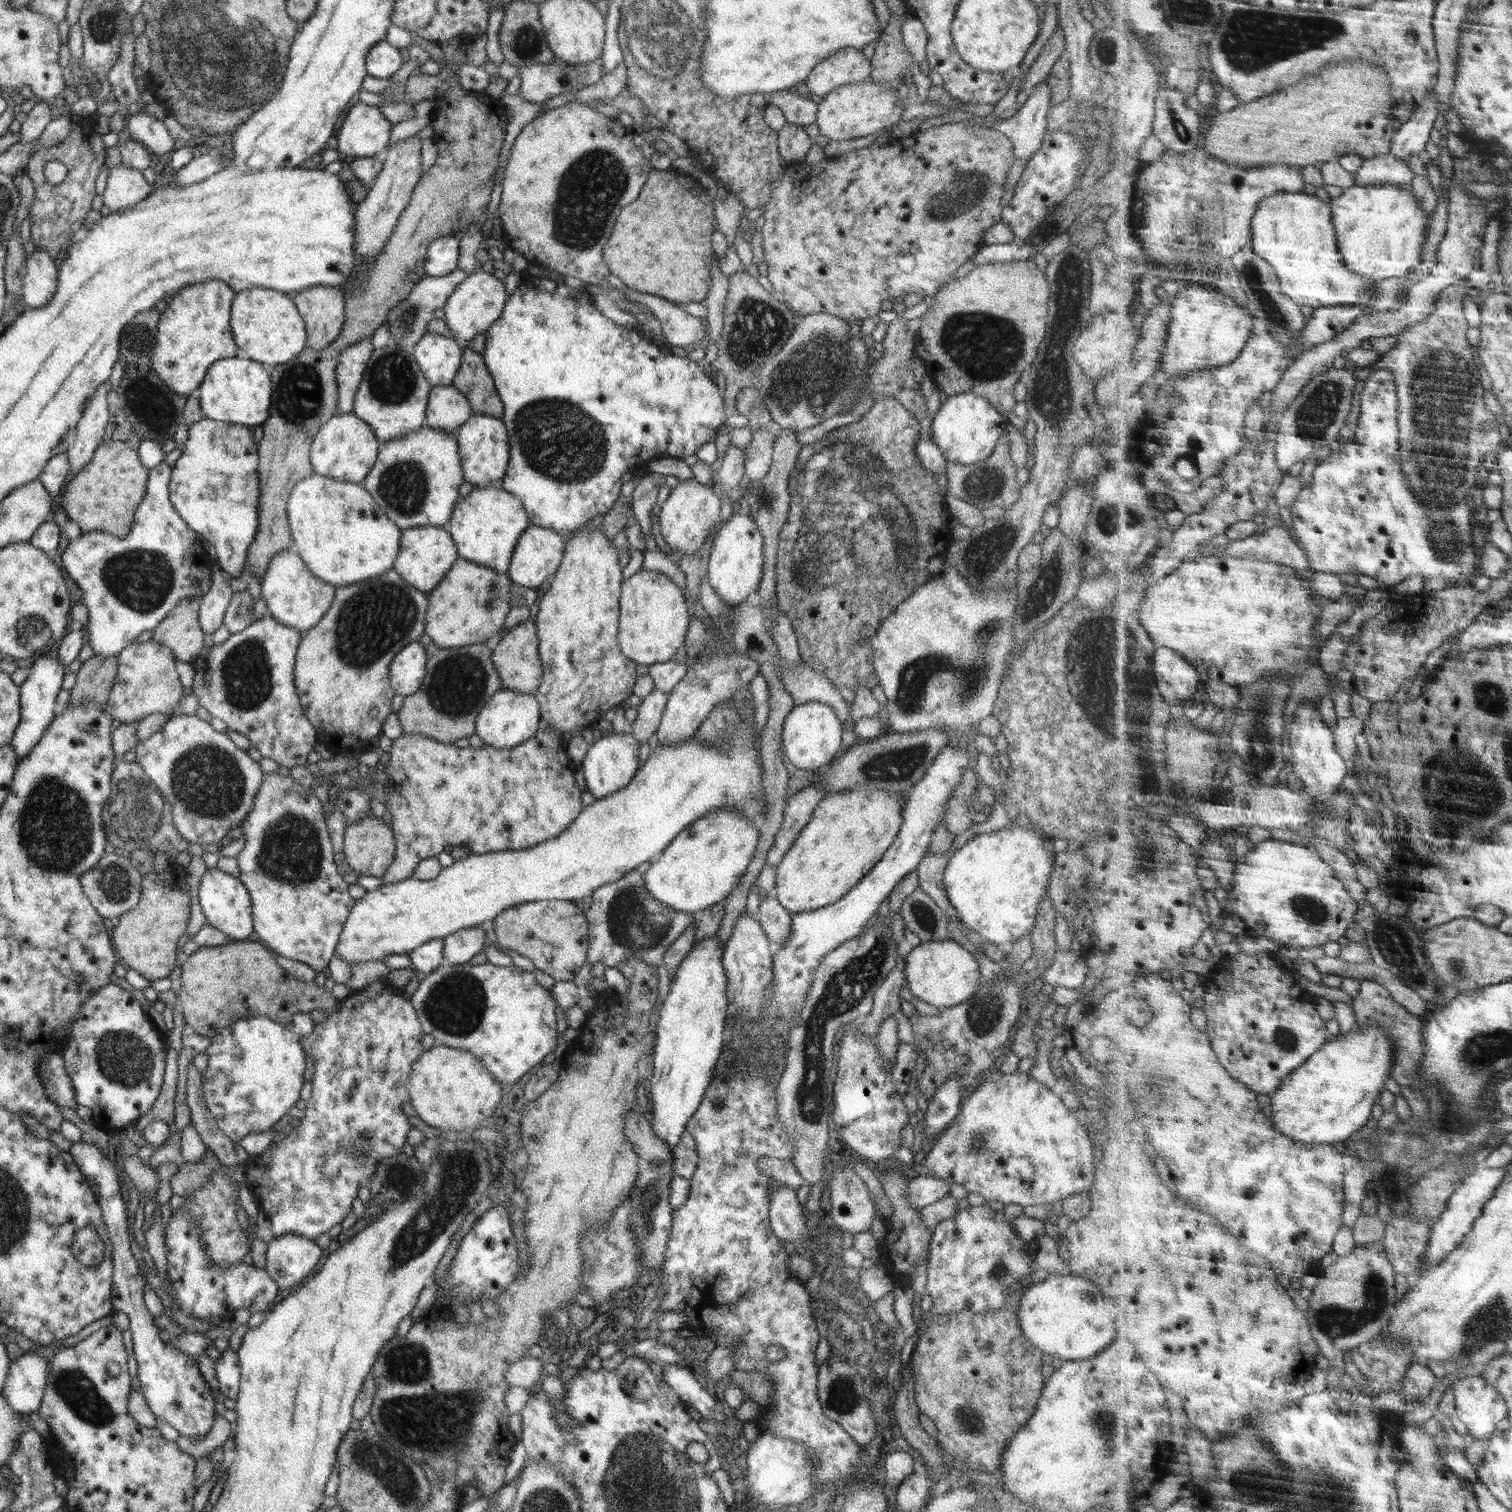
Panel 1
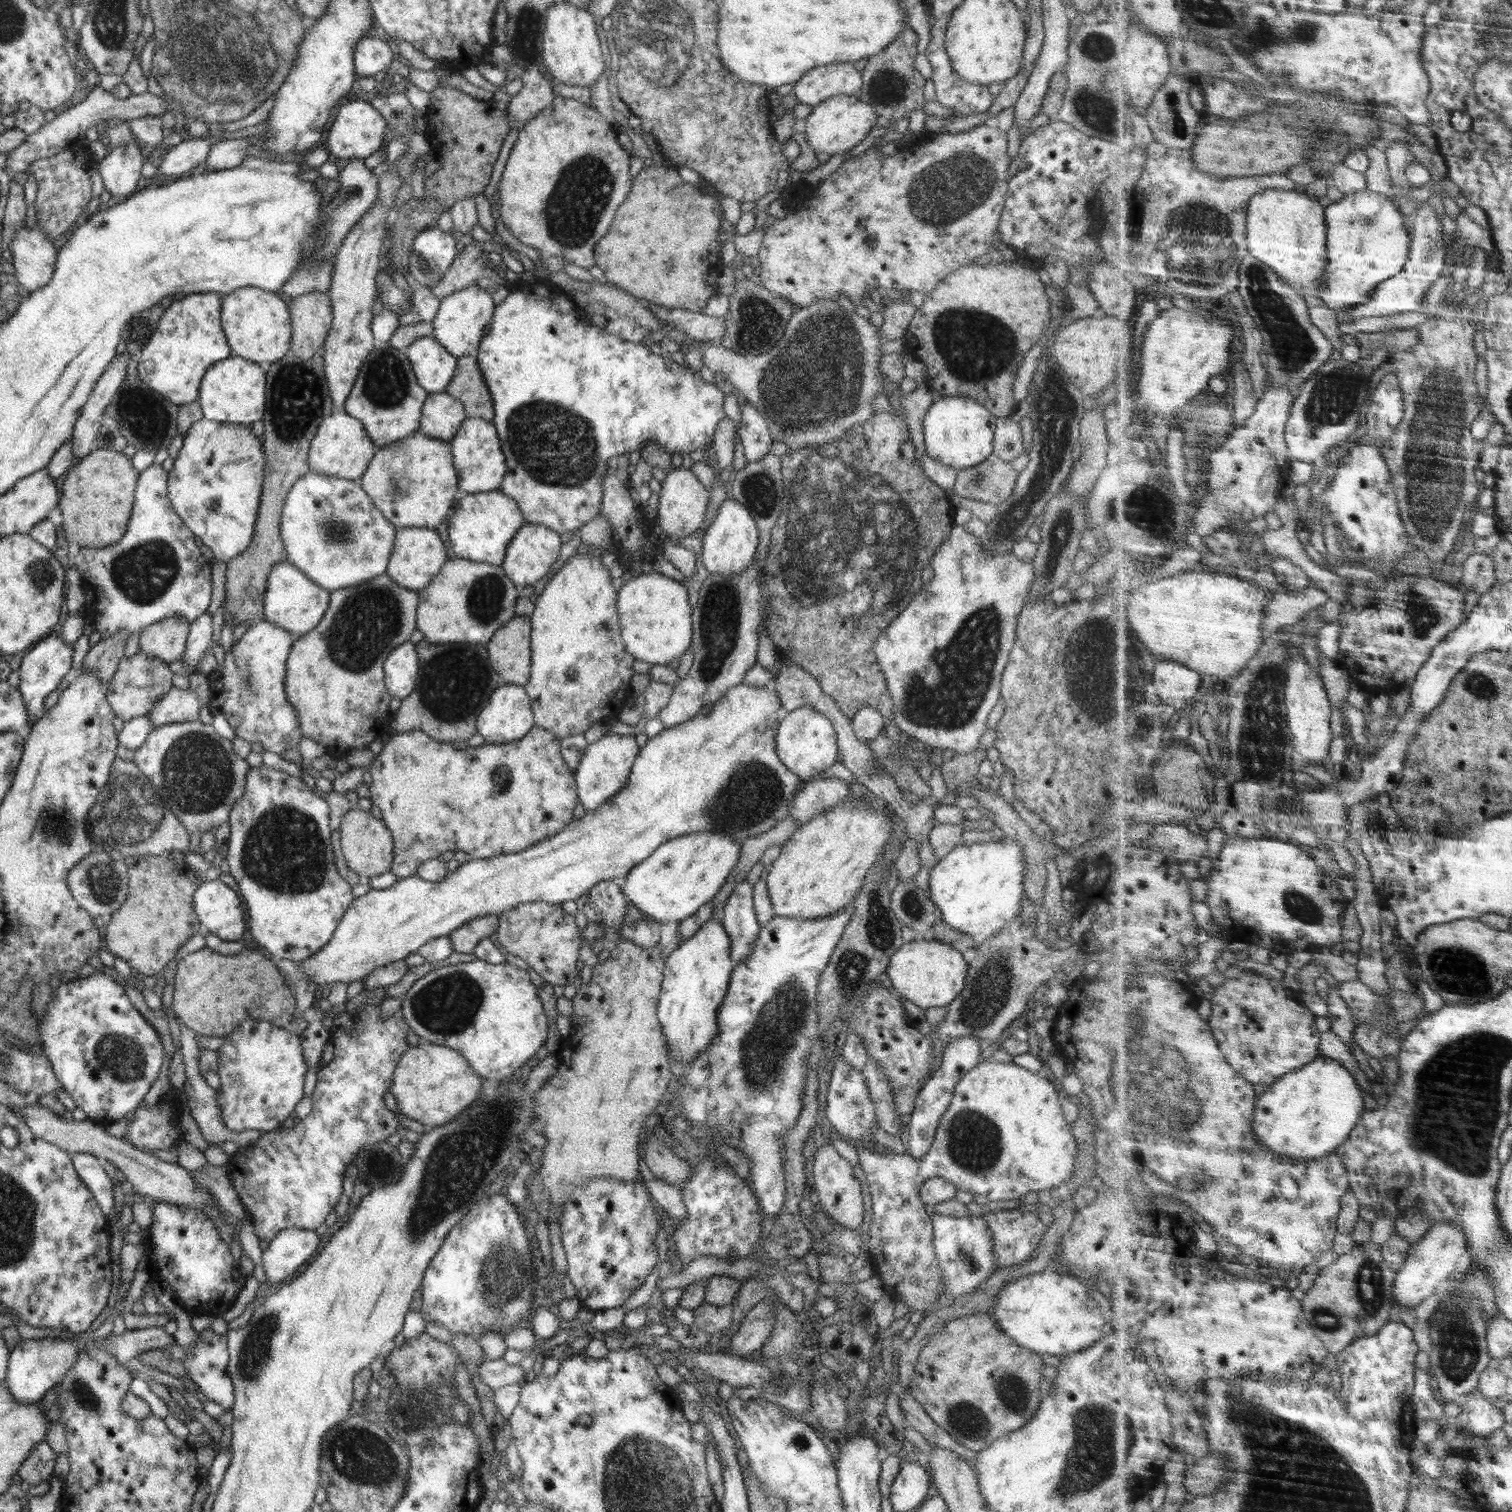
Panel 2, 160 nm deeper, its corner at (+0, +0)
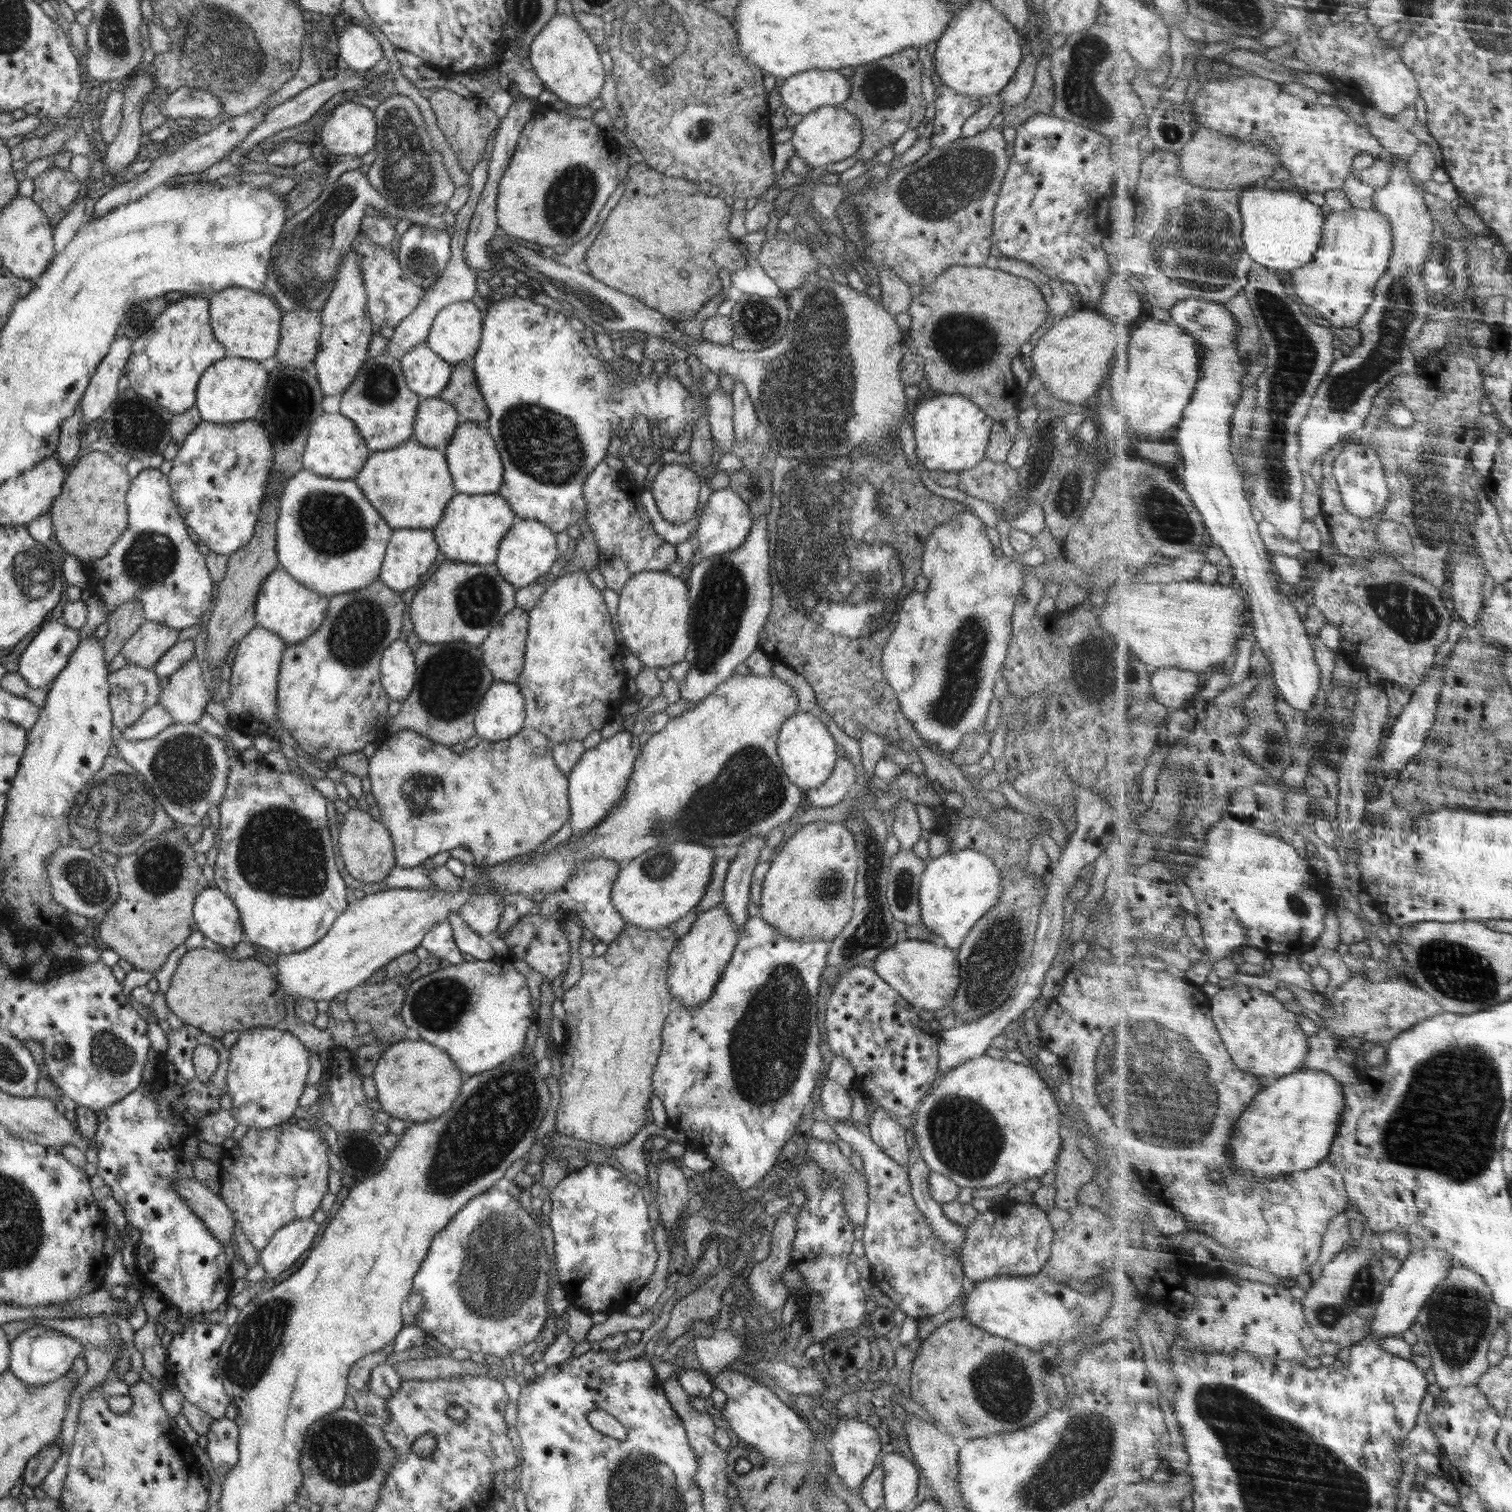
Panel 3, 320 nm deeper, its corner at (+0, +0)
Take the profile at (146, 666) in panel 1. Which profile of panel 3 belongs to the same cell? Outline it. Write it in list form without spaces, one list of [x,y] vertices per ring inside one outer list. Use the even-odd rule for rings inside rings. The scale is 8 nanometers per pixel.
[[[127,664],[109,673],[107,679],[112,726],[118,730],[132,726],[147,708],[159,702],[161,678],[153,669]]]

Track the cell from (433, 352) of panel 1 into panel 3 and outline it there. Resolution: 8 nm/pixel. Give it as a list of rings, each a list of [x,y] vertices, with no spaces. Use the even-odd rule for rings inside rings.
[[[426,341],[406,352],[400,365],[408,388],[424,399],[439,396],[453,369],[431,350]]]

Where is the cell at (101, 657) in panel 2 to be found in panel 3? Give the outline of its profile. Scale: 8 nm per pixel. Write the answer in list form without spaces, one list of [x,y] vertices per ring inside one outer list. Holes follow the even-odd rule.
[[[137,600],[121,604],[107,616],[109,633],[101,640],[107,666],[121,652],[124,643],[146,621],[142,603]]]

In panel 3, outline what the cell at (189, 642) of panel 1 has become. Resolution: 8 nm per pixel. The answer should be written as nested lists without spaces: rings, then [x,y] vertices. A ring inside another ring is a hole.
[[[146,621],[124,643],[121,653],[127,664],[152,669],[168,648],[177,643],[179,633],[175,628]]]

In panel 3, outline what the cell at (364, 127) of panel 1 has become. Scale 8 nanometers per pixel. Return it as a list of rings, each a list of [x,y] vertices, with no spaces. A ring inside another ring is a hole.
[[[353,101],[340,103],[323,119],[324,125],[320,131],[318,146],[324,148],[321,154],[329,156],[332,160],[345,156],[361,157],[375,147],[377,138],[377,122],[374,113],[368,105],[358,105]]]

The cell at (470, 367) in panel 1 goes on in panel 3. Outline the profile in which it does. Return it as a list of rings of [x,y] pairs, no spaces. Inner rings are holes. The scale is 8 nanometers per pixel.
[[[469,362],[453,366],[450,380],[438,397],[449,402],[463,420],[470,420],[479,426],[485,426],[490,416]]]

